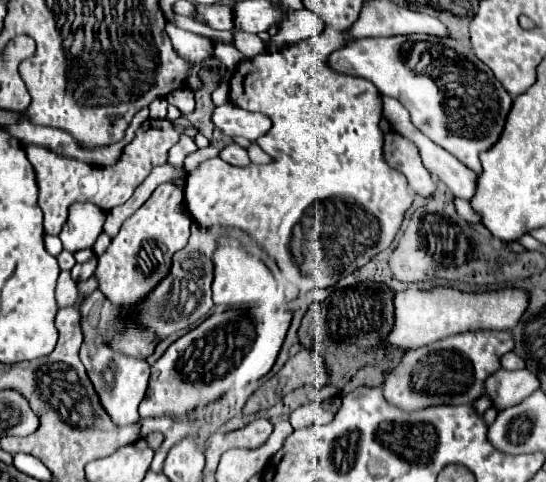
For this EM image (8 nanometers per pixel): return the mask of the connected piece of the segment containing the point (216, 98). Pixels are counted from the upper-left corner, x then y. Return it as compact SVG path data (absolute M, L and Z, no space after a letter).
M221 82L217 89L211 95L212 101L215 106L220 106L229 101L229 86L226 83Z

